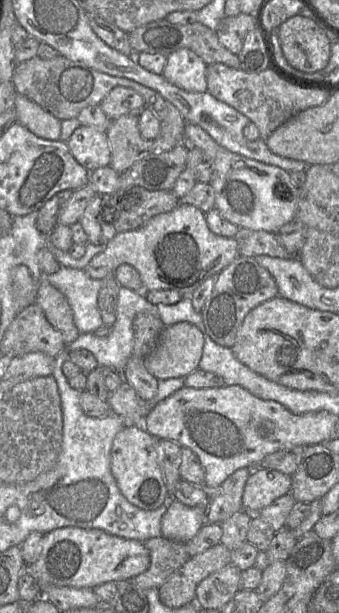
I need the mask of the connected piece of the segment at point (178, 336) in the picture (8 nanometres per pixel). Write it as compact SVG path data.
M176 323L163 329L144 364L158 380L185 378L198 370L203 346L204 336L197 326Z

